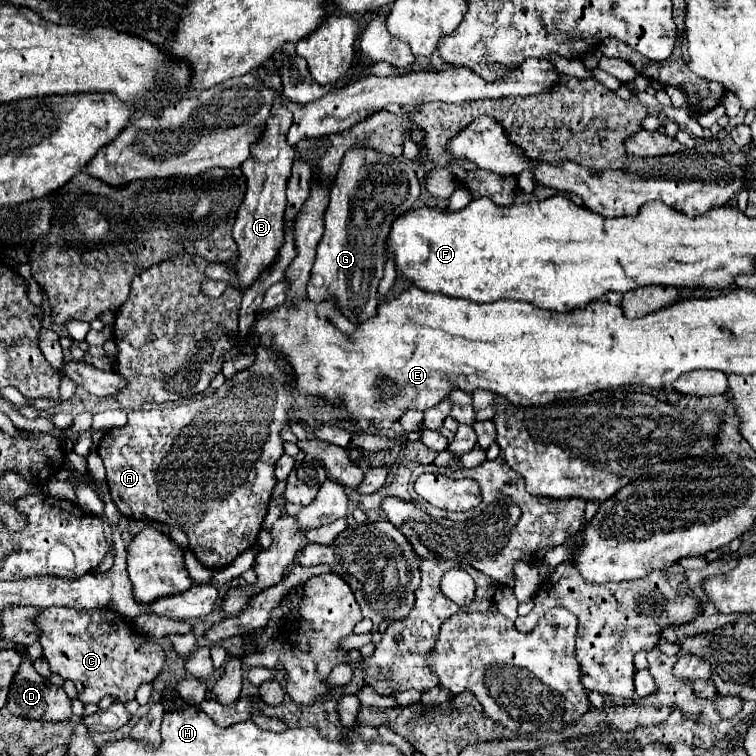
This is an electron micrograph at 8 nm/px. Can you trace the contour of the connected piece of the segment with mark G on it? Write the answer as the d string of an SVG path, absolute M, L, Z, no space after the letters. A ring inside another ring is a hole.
M369 148L349 150L335 176L329 206L325 210L325 234L317 246L317 260L307 284L313 302L335 296L341 312L351 320L373 316L379 300L377 286L387 260L385 244L393 220L403 216L417 200L421 184L413 164L405 158L377 154Z

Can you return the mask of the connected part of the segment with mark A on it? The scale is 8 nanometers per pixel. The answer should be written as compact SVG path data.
M257 348L255 356L257 360L251 368L225 380L215 392L181 402L151 404L143 410L129 412L127 424L105 432L97 446L97 454L107 470L111 498L121 516L129 520L165 522L183 530L189 538L189 548L199 562L213 572L229 566L241 552L257 542L271 490L277 482L275 464L283 454L279 432L289 420L287 412L293 402L287 390L291 384L291 376L287 376L289 364L283 364L281 356L265 348Z

